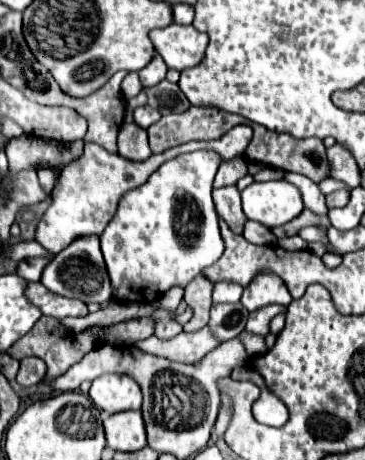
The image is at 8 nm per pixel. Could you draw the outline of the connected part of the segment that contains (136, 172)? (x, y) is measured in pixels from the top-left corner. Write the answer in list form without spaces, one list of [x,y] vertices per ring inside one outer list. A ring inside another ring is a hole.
[[[237,125],[225,137],[221,137],[217,141],[201,141],[201,143],[191,141],[191,143],[185,143],[181,147],[167,149],[165,153],[151,155],[147,161],[141,161],[141,163],[125,161],[117,153],[109,153],[109,151],[101,149],[99,145],[85,143],[85,153],[81,155],[81,159],[67,165],[61,171],[61,175],[53,187],[53,203],[37,223],[35,241],[39,241],[47,251],[59,253],[79,237],[89,237],[89,235],[101,237],[101,233],[105,231],[105,227],[109,225],[109,221],[117,213],[119,199],[127,191],[143,185],[149,179],[149,175],[153,171],[157,171],[165,161],[169,161],[181,153],[189,153],[189,151],[197,151],[197,149],[215,151],[221,157],[221,161],[229,161],[229,159],[241,155],[249,141],[251,141],[251,127],[249,125]]]

